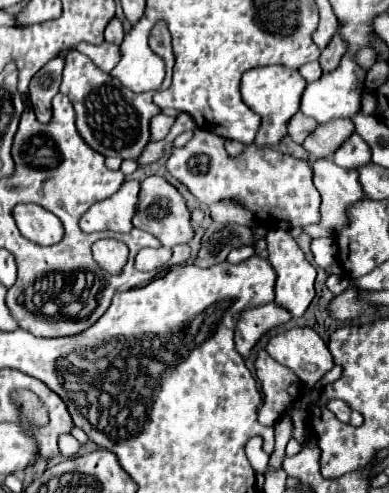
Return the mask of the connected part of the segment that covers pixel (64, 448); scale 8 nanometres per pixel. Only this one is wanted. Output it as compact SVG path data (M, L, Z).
M63 435L63 437L59 437L59 449L61 449L63 457L75 457L81 449L81 443L71 435Z

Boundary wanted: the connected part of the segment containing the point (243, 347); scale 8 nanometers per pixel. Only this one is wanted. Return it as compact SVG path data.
M269 303L269 305L263 305L263 307L257 307L257 309L251 309L251 311L245 311L237 323L237 329L235 329L235 345L237 345L237 351L247 357L251 353L251 349L257 345L257 341L271 329L287 323L291 319L291 315L277 307L275 303Z

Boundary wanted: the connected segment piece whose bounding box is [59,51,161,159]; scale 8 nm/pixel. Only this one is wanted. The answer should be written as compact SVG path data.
M69 51L65 57L63 81L59 87L65 93L75 109L75 125L81 133L83 141L101 153L103 157L121 157L121 159L137 159L145 145L149 143L149 123L153 115L161 109L153 103L153 91L149 93L133 93L109 73L97 69L93 61L79 53Z

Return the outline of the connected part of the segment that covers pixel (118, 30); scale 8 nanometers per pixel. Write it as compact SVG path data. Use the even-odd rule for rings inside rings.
M113 17L113 19L109 21L107 29L105 29L105 39L111 41L111 43L115 43L115 45L121 45L123 37L125 37L125 33L123 33L123 25L121 25L121 21L119 21L117 17Z

